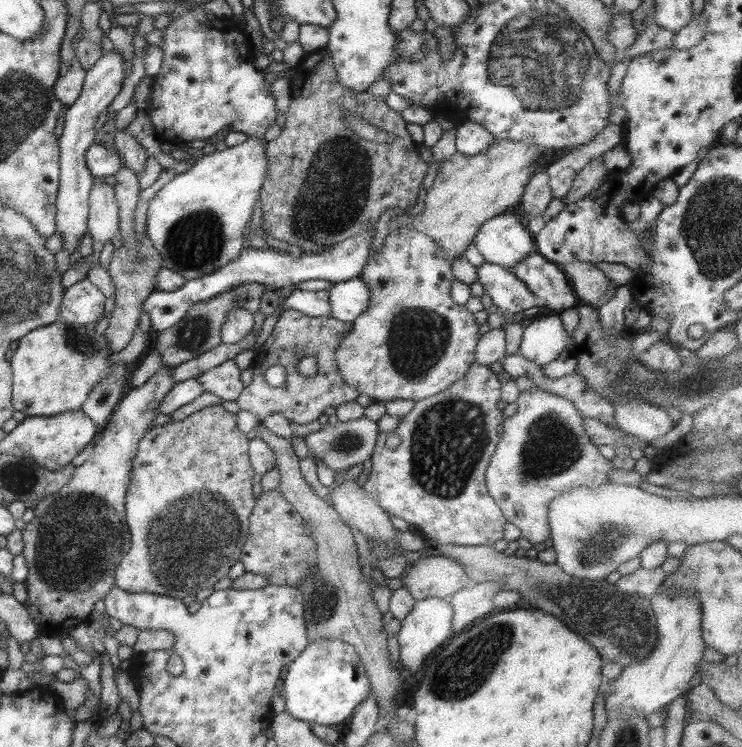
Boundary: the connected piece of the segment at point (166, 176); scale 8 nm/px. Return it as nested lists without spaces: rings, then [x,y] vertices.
[[[171,169],[162,170],[157,180],[145,190],[140,190],[138,204],[133,209],[133,232],[136,241],[136,252],[128,250],[121,245],[114,250],[107,266],[107,274],[111,277],[114,285],[115,298],[113,300],[113,310],[108,317],[108,326],[103,332],[103,337],[107,341],[107,347],[111,352],[119,352],[127,346],[134,329],[137,327],[139,315],[141,312],[141,304],[148,294],[154,290],[154,276],[162,266],[162,260],[159,259],[158,253],[151,247],[150,241],[146,238],[147,233],[147,207],[149,200],[157,193],[171,178],[174,178],[175,172]]]

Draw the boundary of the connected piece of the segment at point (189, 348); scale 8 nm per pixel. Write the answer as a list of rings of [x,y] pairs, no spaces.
[[[243,282],[243,284],[231,286],[231,290],[225,290],[209,300],[201,300],[201,302],[191,304],[179,322],[175,323],[172,328],[159,332],[156,336],[154,352],[159,354],[159,358],[163,362],[162,366],[176,367],[183,362],[197,358],[209,349],[215,348],[220,343],[220,328],[226,318],[224,313],[229,309],[235,309],[235,307],[243,307],[249,313],[255,314],[259,310],[259,301],[263,292],[265,292],[263,284]]]

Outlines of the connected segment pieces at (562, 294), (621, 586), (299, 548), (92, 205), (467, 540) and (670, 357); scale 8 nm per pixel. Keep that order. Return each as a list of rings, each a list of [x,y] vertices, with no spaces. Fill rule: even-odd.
[[[535,252],[515,263],[509,270],[526,284],[531,294],[542,297],[544,306],[549,310],[561,312],[573,308],[578,302],[563,270]]]
[[[659,567],[639,568],[635,572],[621,575],[614,584],[615,589],[641,597],[651,597],[662,586],[665,574]]]
[[[278,489],[261,491],[255,500],[239,561],[243,563],[245,573],[265,575],[271,586],[296,588],[300,580],[311,573],[311,565],[315,563],[315,540],[307,536],[301,514],[283,500]]]
[[[92,182],[86,224],[86,232],[92,240],[104,244],[115,237],[118,231],[118,208],[111,186]]]
[[[473,361],[469,369],[467,369],[467,373],[463,375],[463,378],[453,382],[445,391],[431,395],[420,401],[414,401],[413,409],[411,409],[407,415],[401,417],[399,423],[397,423],[397,427],[395,427],[395,436],[401,440],[399,445],[393,448],[385,447],[385,437],[389,434],[379,433],[377,435],[377,440],[374,444],[372,455],[370,456],[372,465],[369,477],[365,479],[362,485],[363,492],[365,492],[367,496],[371,496],[375,502],[378,502],[379,508],[384,510],[388,516],[401,518],[401,520],[419,528],[419,532],[425,536],[424,539],[426,540],[433,540],[433,542],[437,542],[437,544],[453,544],[457,546],[493,546],[494,542],[503,538],[503,526],[507,520],[503,518],[499,507],[497,507],[495,501],[493,501],[493,497],[487,493],[483,474],[485,474],[495,446],[502,436],[502,424],[505,418],[502,416],[501,410],[497,408],[497,400],[500,399],[500,386],[499,380],[497,380],[488,366],[483,366]]]
[[[663,339],[649,346],[647,350],[639,352],[637,358],[647,368],[663,374],[673,374],[684,364],[683,358],[677,355],[677,349]]]

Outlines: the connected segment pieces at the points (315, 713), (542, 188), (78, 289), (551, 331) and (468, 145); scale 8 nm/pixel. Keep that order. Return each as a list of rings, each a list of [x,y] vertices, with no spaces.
[[[320,640],[307,643],[306,648],[288,665],[285,679],[283,680],[283,698],[285,711],[293,718],[304,724],[319,724],[320,726],[341,727],[349,721],[353,709],[370,695],[371,686],[367,680],[365,668],[359,661],[355,650],[339,640]]]
[[[544,169],[537,171],[525,186],[521,200],[521,210],[529,216],[542,216],[547,204],[552,199],[551,190],[547,185],[548,177]]]
[[[88,279],[75,282],[64,288],[59,304],[59,320],[64,323],[85,325],[105,315],[104,294]]]
[[[555,316],[544,317],[529,323],[521,335],[518,354],[523,356],[525,360],[533,362],[538,367],[549,364],[551,360],[555,360],[562,350],[571,349],[572,335],[569,335],[561,325],[561,319]]]
[[[461,121],[454,129],[456,153],[463,156],[476,156],[483,153],[494,141],[479,124]]]

